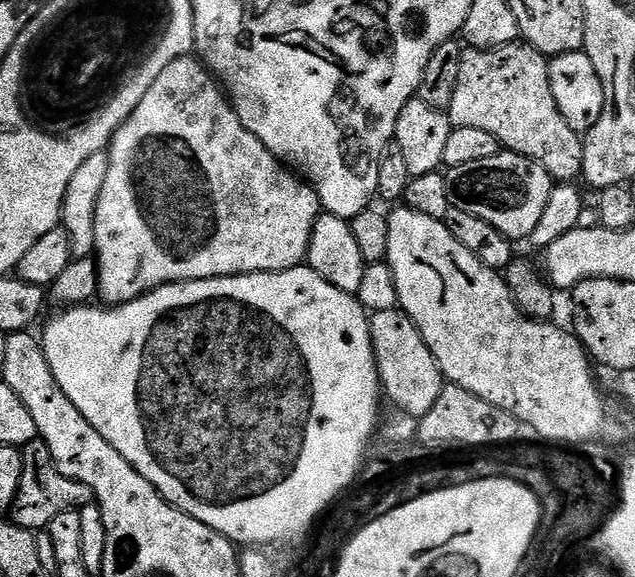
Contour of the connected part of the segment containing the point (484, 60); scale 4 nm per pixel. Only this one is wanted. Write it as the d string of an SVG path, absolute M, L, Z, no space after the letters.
M524 41L508 43L490 51L463 50L463 61L459 65L459 85L455 85L455 97L447 112L454 127L484 129L501 142L502 148L535 161L558 184L569 185L582 178L585 144L582 136L563 117L556 104L549 76L549 59Z

